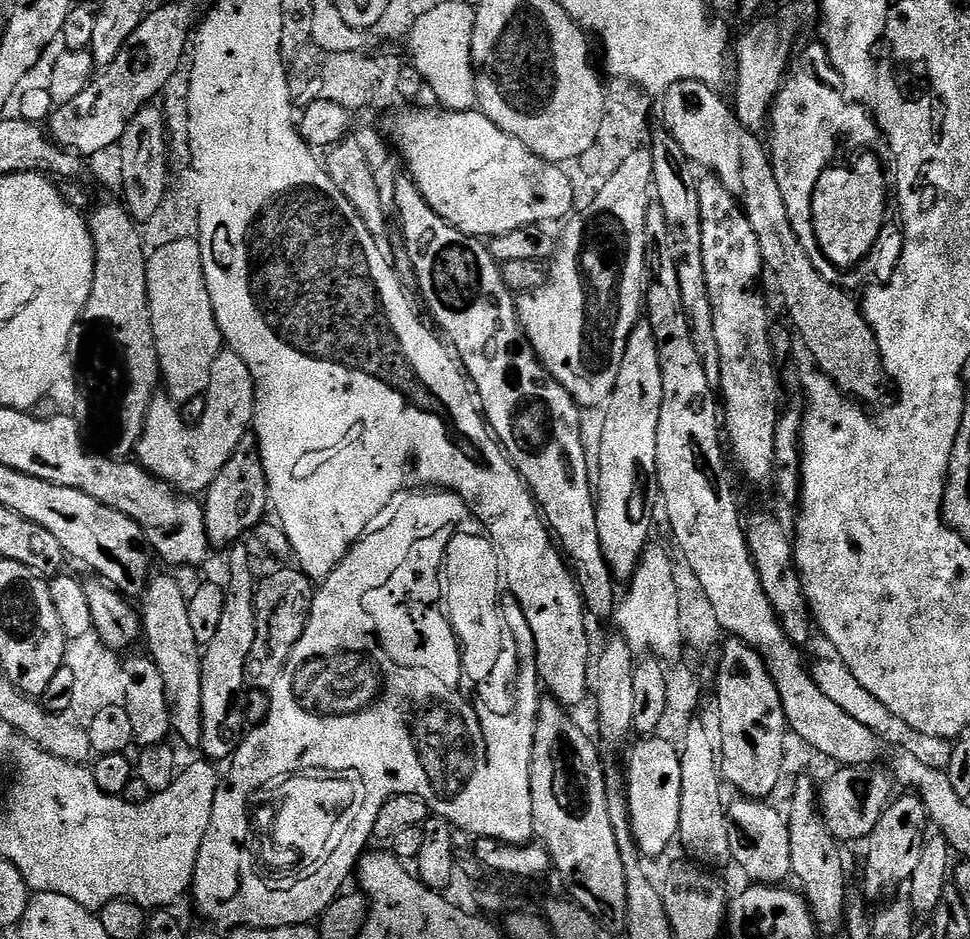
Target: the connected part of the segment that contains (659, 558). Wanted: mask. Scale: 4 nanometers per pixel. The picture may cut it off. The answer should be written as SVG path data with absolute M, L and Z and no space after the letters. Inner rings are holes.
M656 544L649 545L647 551L644 552L639 566L636 568L635 574L632 576L628 584L629 590L626 598L617 605L616 623L618 622L619 631L624 640L632 648L636 654L653 654L657 659L670 663L676 661L682 654L685 642L685 627L680 614L680 595L682 593L680 582L676 580L676 570L672 562L671 556L662 546Z

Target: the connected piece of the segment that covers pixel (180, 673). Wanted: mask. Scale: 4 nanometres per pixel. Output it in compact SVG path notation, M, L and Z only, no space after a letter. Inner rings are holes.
M153 575L142 597L142 636L146 644L148 640L147 655L158 666L162 682L166 682L172 732L180 735L182 743L196 746L202 738L202 648L190 627L188 601L189 597L186 592L184 596L174 577Z

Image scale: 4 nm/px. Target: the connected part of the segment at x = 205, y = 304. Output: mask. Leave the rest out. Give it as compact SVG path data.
M199 239L173 240L151 252L146 286L162 384L165 389L168 387L168 399L182 406L190 398L198 398L209 391L212 367L220 356L220 348L225 347L206 286Z

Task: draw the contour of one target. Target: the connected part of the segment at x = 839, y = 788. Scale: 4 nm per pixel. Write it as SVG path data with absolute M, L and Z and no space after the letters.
M881 765L844 766L819 791L820 809L828 823L831 834L841 843L866 840L872 835L882 814L891 803L894 791L893 775L880 768Z

